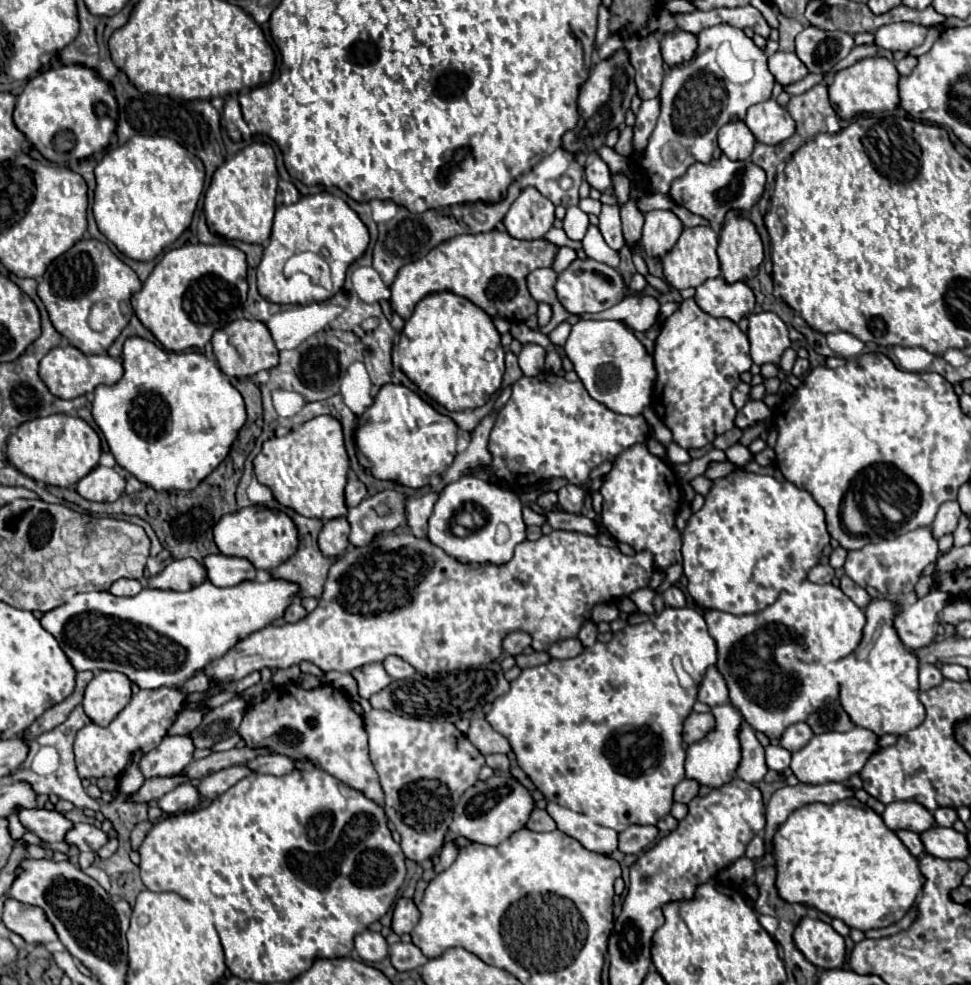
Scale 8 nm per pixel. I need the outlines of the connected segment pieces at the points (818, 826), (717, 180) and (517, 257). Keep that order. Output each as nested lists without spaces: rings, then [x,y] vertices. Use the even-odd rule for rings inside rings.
[[[849,802],[807,804],[795,810],[777,828],[771,854],[777,868],[775,888],[781,900],[817,908],[861,932],[883,928],[901,920],[911,910],[917,894],[923,888],[923,876],[919,872],[917,858],[907,852],[905,844],[885,826],[883,818],[867,806],[855,806]]]
[[[721,154],[719,158],[707,164],[703,162],[691,164],[681,178],[673,180],[669,188],[669,198],[675,204],[687,208],[689,212],[709,222],[723,224],[729,210],[739,210],[741,214],[747,214],[759,202],[763,186],[765,186],[765,172],[761,166],[753,164],[751,160],[729,160],[725,154]]]
[[[491,230],[483,234],[461,234],[437,248],[433,248],[425,258],[405,264],[395,282],[391,284],[391,308],[407,320],[413,314],[415,304],[429,292],[449,290],[463,296],[483,308],[489,316],[501,316],[509,322],[525,322],[529,316],[537,314],[537,302],[531,298],[525,276],[535,268],[551,268],[555,262],[559,246],[545,238],[539,240],[517,240],[507,232]]]

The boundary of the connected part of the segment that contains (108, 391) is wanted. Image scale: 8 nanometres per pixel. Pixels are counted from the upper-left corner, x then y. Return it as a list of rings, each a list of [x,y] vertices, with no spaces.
[[[131,336],[123,346],[123,378],[113,386],[97,386],[91,414],[103,432],[117,464],[143,484],[161,490],[193,490],[229,454],[247,420],[243,396],[231,386],[217,362],[200,352],[169,352],[155,342]]]

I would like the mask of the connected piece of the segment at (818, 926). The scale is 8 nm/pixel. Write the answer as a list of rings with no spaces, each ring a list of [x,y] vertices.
[[[805,916],[795,932],[793,942],[797,950],[817,968],[839,968],[845,958],[843,938],[819,918]]]

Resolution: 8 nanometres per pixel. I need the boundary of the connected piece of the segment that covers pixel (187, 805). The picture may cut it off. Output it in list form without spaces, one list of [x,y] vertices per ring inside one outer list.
[[[187,782],[187,784],[181,784],[177,786],[175,790],[167,792],[161,800],[159,800],[159,808],[165,812],[165,814],[177,814],[177,812],[191,812],[199,806],[201,802],[201,796],[199,796],[199,790]]]

